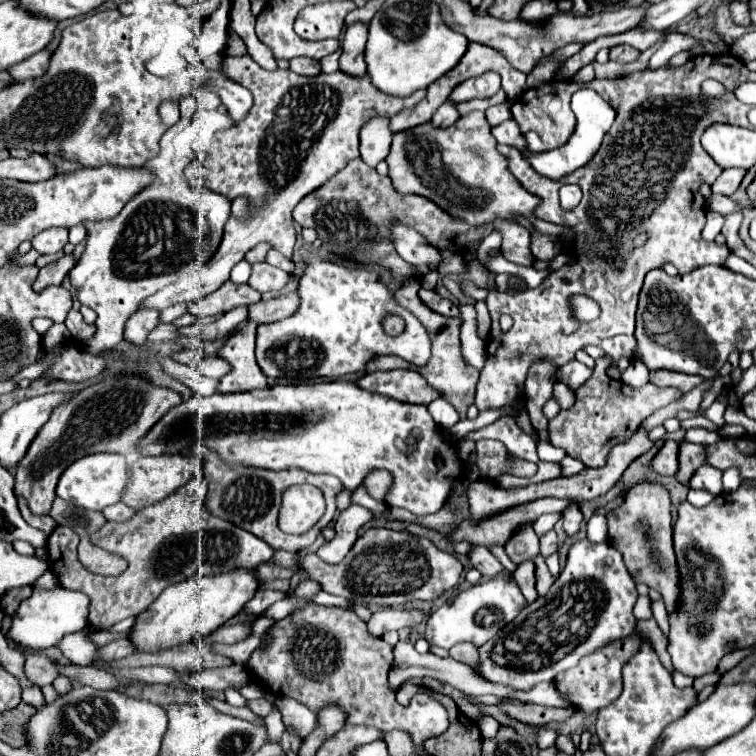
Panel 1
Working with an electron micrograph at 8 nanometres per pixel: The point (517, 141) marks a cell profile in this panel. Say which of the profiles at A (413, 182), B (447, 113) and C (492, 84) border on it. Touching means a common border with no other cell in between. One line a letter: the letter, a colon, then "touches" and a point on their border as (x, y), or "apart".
A: touches (493, 136)
B: apart
C: apart

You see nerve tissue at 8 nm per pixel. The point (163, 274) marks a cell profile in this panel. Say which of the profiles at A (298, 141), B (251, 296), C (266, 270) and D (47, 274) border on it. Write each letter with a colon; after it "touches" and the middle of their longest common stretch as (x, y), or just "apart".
A: touches (218, 245)
B: apart
C: apart
D: touches (72, 267)

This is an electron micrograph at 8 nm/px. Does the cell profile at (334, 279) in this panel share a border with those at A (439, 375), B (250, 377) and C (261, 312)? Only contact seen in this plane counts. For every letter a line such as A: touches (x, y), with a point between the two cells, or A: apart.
A: touches (402, 357)
B: touches (254, 353)
C: touches (287, 316)

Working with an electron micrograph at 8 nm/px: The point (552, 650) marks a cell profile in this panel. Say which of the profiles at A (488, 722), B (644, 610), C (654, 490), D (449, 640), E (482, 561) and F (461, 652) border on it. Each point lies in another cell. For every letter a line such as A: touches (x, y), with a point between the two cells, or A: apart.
A: apart
B: touches (633, 608)
C: touches (623, 561)
D: touches (503, 627)
E: apart
F: touches (478, 657)

